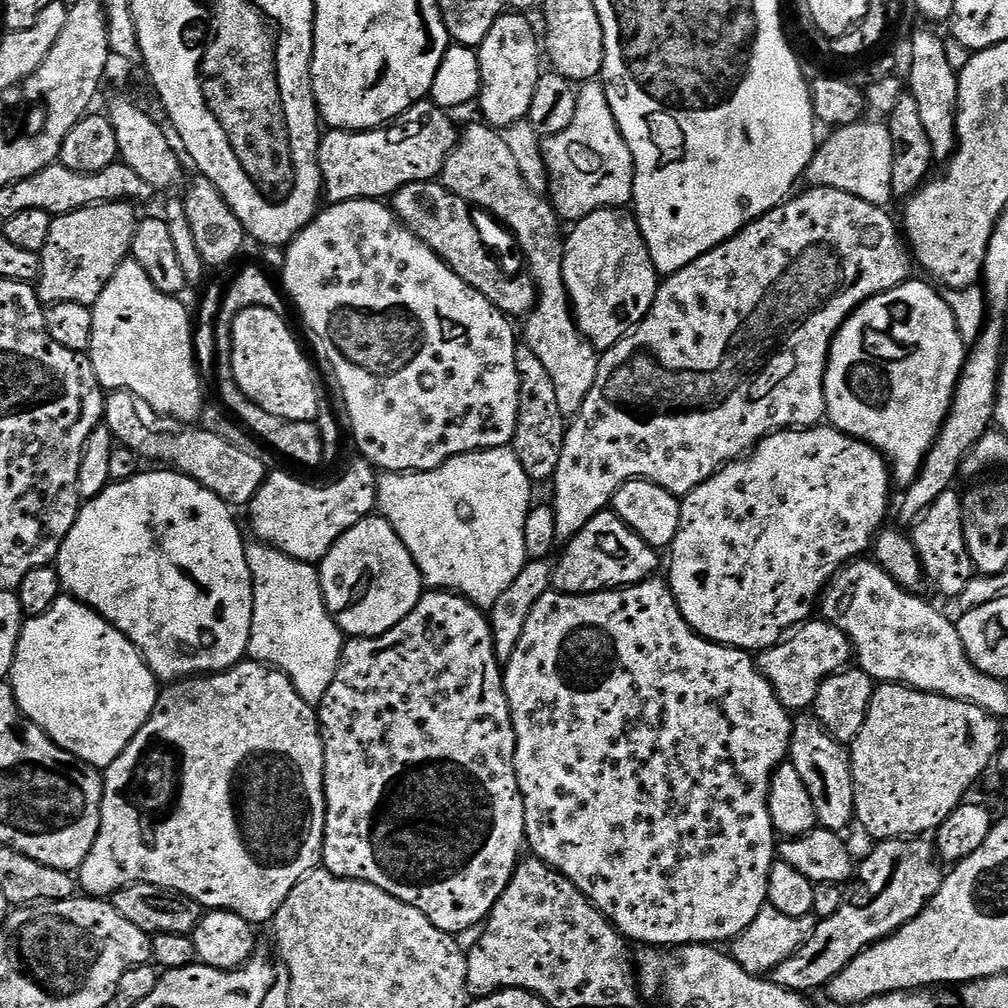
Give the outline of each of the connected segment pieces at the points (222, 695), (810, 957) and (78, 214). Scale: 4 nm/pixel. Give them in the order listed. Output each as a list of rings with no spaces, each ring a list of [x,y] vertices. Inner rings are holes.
[[[241,662],[233,668],[215,674],[200,674],[195,678],[181,678],[169,683],[168,688],[156,697],[156,705],[152,716],[134,734],[132,741],[118,754],[118,758],[109,768],[103,769],[104,797],[102,798],[102,814],[100,815],[100,833],[90,850],[86,854],[86,862],[78,870],[78,884],[84,888],[89,897],[111,898],[118,890],[128,888],[132,884],[153,884],[166,886],[179,892],[185,892],[190,898],[200,903],[201,909],[233,912],[253,926],[267,925],[275,917],[276,911],[286,902],[290,890],[298,886],[298,882],[307,872],[312,871],[321,863],[324,854],[324,815],[326,802],[324,801],[324,743],[320,737],[320,722],[318,712],[313,705],[305,702],[294,690],[294,686],[278,671],[267,664],[255,662]],[[184,768],[184,777],[180,780],[180,801],[176,809],[161,822],[152,837],[144,836],[144,820],[140,812],[160,812],[164,804],[172,804],[176,796],[172,791],[176,784],[172,776],[176,776]]]
[[[924,838],[879,841],[861,864],[859,861],[854,879],[843,889],[842,906],[823,917],[804,943],[772,969],[772,983],[801,994],[808,994],[811,988],[821,989],[862,949],[891,936],[906,921],[913,920],[940,889],[942,879],[935,847],[926,841]]]
[[[107,200],[103,204],[87,204],[84,208],[75,208],[72,212],[59,213],[53,219],[52,225],[50,226],[50,234],[46,238],[44,247],[40,252],[40,275],[38,277],[38,295],[40,303],[45,306],[51,306],[57,304],[60,301],[78,301],[80,304],[93,305],[96,299],[102,294],[102,290],[106,290],[106,286],[110,282],[110,278],[114,278],[114,274],[119,270],[120,265],[125,260],[129,259],[132,251],[132,233],[136,231],[136,225],[138,223],[138,215],[131,208],[131,203],[125,202],[124,200]]]

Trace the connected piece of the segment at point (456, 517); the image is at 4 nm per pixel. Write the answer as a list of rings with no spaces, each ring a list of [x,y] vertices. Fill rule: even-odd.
[[[511,447],[481,448],[472,452],[462,452],[458,456],[449,456],[443,464],[437,468],[431,468],[429,472],[384,472],[376,482],[376,508],[379,515],[388,520],[390,526],[394,526],[394,530],[398,534],[398,538],[402,538],[406,550],[410,550],[420,575],[429,589],[458,592],[467,600],[472,601],[477,608],[490,610],[499,595],[502,594],[502,590],[506,590],[506,586],[510,586],[510,582],[514,582],[514,578],[518,578],[518,574],[530,559],[526,550],[526,530],[524,527],[526,526],[528,509],[534,503],[532,488],[534,488],[533,481],[528,479],[522,462],[518,462],[516,453],[512,451]]]

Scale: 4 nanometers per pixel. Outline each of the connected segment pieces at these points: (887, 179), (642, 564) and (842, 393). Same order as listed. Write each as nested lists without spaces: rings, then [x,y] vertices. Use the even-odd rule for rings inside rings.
[[[857,122],[855,124],[846,124],[835,129],[836,132],[828,141],[821,143],[816,149],[816,155],[812,157],[812,160],[808,164],[808,170],[806,173],[806,180],[809,185],[818,188],[838,188],[840,190],[846,190],[850,194],[854,194],[858,198],[862,198],[870,202],[871,204],[878,205],[880,207],[891,205],[893,203],[894,197],[892,194],[892,163],[894,162],[894,146],[892,145],[892,139],[888,133],[888,125],[884,122],[876,122],[880,124],[864,124],[865,122]]]
[[[603,510],[591,516],[586,524],[567,541],[564,553],[560,556],[560,561],[555,561],[554,576],[557,581],[561,580],[563,587],[568,590],[584,590],[589,587],[591,580],[596,580],[600,576],[599,587],[604,590],[613,586],[627,586],[639,583],[641,580],[651,577],[656,568],[657,549],[646,544],[644,539],[630,527],[621,516],[617,516],[611,510]]]
[[[909,278],[895,288],[887,288],[857,304],[832,337],[828,369],[824,371],[827,419],[835,427],[878,448],[888,461],[891,479],[895,483],[897,480],[900,486],[911,484],[919,472],[924,454],[952,403],[966,355],[966,340],[960,335],[950,306],[943,295],[939,291],[936,293],[931,288],[933,285],[924,280]]]

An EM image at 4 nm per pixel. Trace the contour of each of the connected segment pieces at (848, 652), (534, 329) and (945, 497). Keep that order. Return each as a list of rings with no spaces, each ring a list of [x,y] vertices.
[[[809,618],[804,623],[795,624],[793,628],[780,633],[777,644],[759,653],[758,663],[760,671],[764,673],[785,708],[808,710],[816,703],[816,692],[822,681],[841,671],[853,656],[852,642],[843,628],[823,618]]]
[[[479,122],[480,124],[472,124],[469,126],[465,132],[457,139],[455,148],[448,155],[448,159],[444,162],[444,167],[442,169],[443,179],[446,181],[449,188],[456,190],[461,186],[459,184],[468,184],[468,188],[489,208],[492,212],[497,212],[498,215],[504,216],[504,220],[509,224],[510,227],[516,231],[516,240],[520,243],[520,248],[524,251],[524,256],[528,259],[527,271],[532,277],[532,283],[536,286],[536,299],[532,306],[532,311],[528,313],[526,319],[523,321],[524,332],[522,328],[522,336],[526,343],[534,350],[534,354],[538,354],[538,358],[542,361],[542,366],[546,366],[547,372],[550,374],[550,378],[554,378],[554,394],[558,394],[558,410],[562,410],[562,414],[565,418],[575,417],[576,413],[579,412],[582,402],[586,402],[586,394],[590,394],[590,386],[594,386],[594,378],[598,374],[598,366],[600,365],[600,356],[598,355],[597,349],[594,347],[593,341],[589,340],[587,336],[581,332],[578,325],[576,325],[576,318],[572,311],[572,302],[568,298],[568,287],[564,281],[564,241],[566,239],[565,233],[562,231],[560,233],[560,220],[556,217],[556,212],[552,209],[552,204],[550,201],[544,197],[537,189],[532,188],[526,182],[526,178],[522,174],[522,170],[518,168],[518,158],[514,158],[514,154],[510,150],[510,146],[504,141],[503,135],[497,129],[489,126],[487,123]]]
[[[956,490],[943,492],[931,506],[925,508],[915,521],[916,529],[910,539],[920,556],[923,575],[932,579],[932,584],[944,596],[959,598],[964,593],[965,583],[974,576],[974,567],[963,538],[963,506],[961,493]]]

